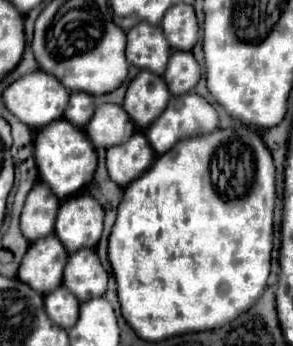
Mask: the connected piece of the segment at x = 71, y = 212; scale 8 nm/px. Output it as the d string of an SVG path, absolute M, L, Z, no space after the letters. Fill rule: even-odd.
M77 194L61 202L59 216L55 222L55 236L63 240L67 252L75 252L79 248L95 248L101 234L103 234L103 208L91 194Z

